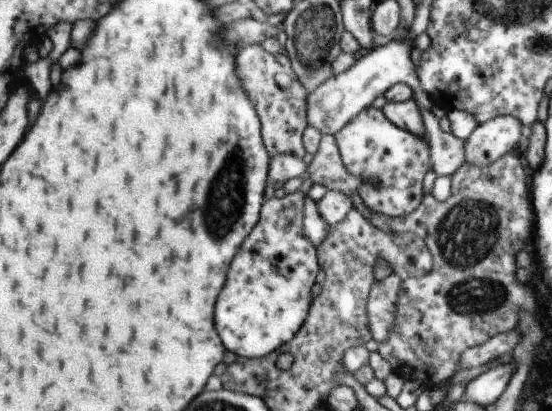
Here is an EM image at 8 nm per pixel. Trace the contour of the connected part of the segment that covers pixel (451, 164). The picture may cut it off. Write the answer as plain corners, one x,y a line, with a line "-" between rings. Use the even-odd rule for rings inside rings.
423,106
418,107
430,141
432,170
437,177
452,176
465,163
465,141
457,139
451,132
442,131
439,119

